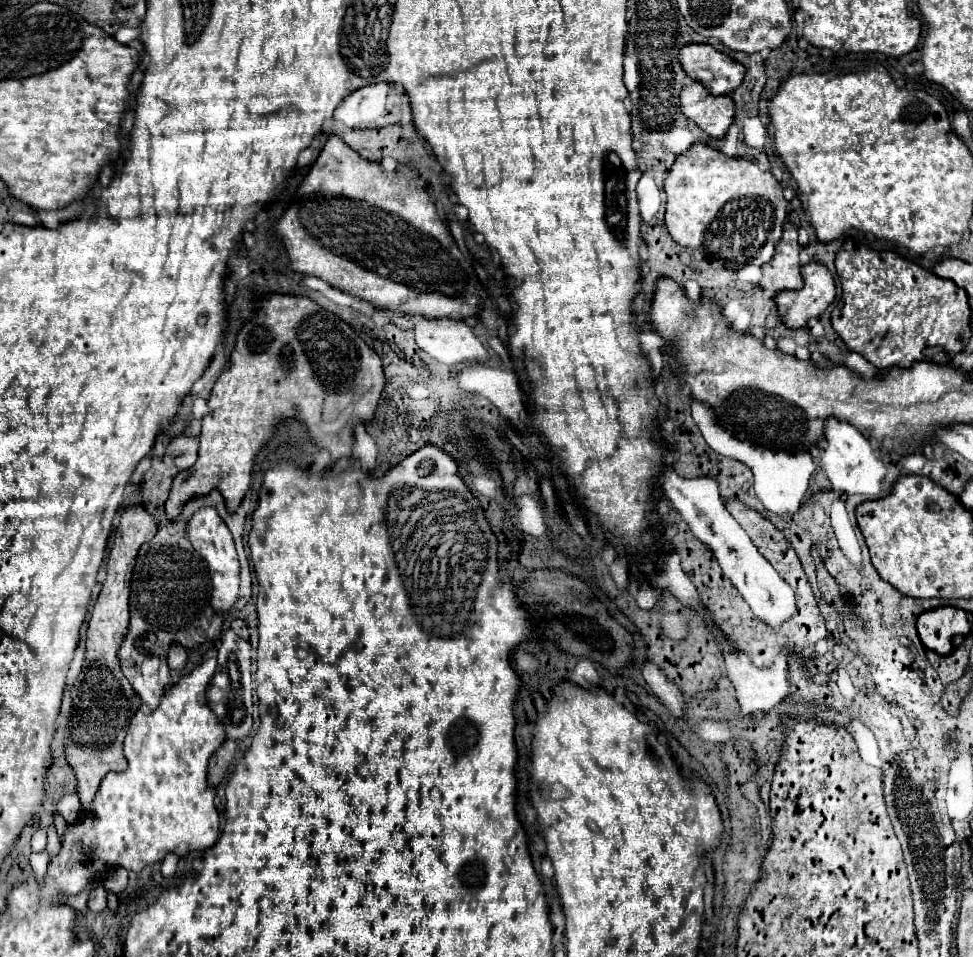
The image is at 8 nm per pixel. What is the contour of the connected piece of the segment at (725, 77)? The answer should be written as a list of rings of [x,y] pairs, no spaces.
[[[687,44],[679,52],[679,62],[687,76],[705,84],[711,94],[733,92],[745,78],[745,66],[709,44]]]

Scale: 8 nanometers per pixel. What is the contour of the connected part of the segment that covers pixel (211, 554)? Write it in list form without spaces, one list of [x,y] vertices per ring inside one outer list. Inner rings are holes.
[[[203,506],[199,508],[187,522],[187,536],[191,546],[199,556],[203,556],[209,564],[211,572],[211,582],[213,582],[213,594],[211,594],[211,606],[215,614],[227,612],[239,598],[239,560],[237,552],[233,546],[233,536],[227,528],[227,524],[221,520],[217,510],[213,506]]]

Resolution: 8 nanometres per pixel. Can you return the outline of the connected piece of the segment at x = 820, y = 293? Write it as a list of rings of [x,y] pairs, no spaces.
[[[809,262],[801,274],[805,280],[801,290],[783,290],[775,296],[779,316],[789,328],[803,328],[809,318],[819,316],[835,300],[835,282],[823,264]]]

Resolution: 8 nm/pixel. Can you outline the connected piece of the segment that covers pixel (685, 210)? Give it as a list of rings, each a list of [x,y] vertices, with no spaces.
[[[701,142],[693,144],[671,166],[665,178],[665,194],[665,226],[677,244],[697,248],[709,260],[727,260],[737,266],[761,266],[773,258],[789,202],[775,176],[763,172],[755,162],[729,158]]]

